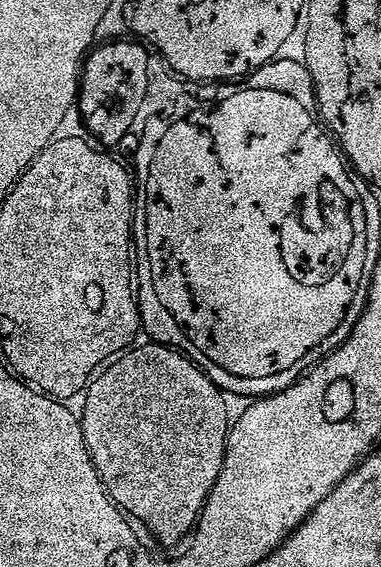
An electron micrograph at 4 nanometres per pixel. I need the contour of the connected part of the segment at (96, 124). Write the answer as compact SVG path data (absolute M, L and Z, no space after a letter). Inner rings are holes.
M128 45L104 49L90 61L90 64L83 67L81 77L86 81L83 111L86 112L91 130L96 131L108 143L118 141L122 133L128 129L146 89L144 53ZM105 71L110 75L102 75Z

